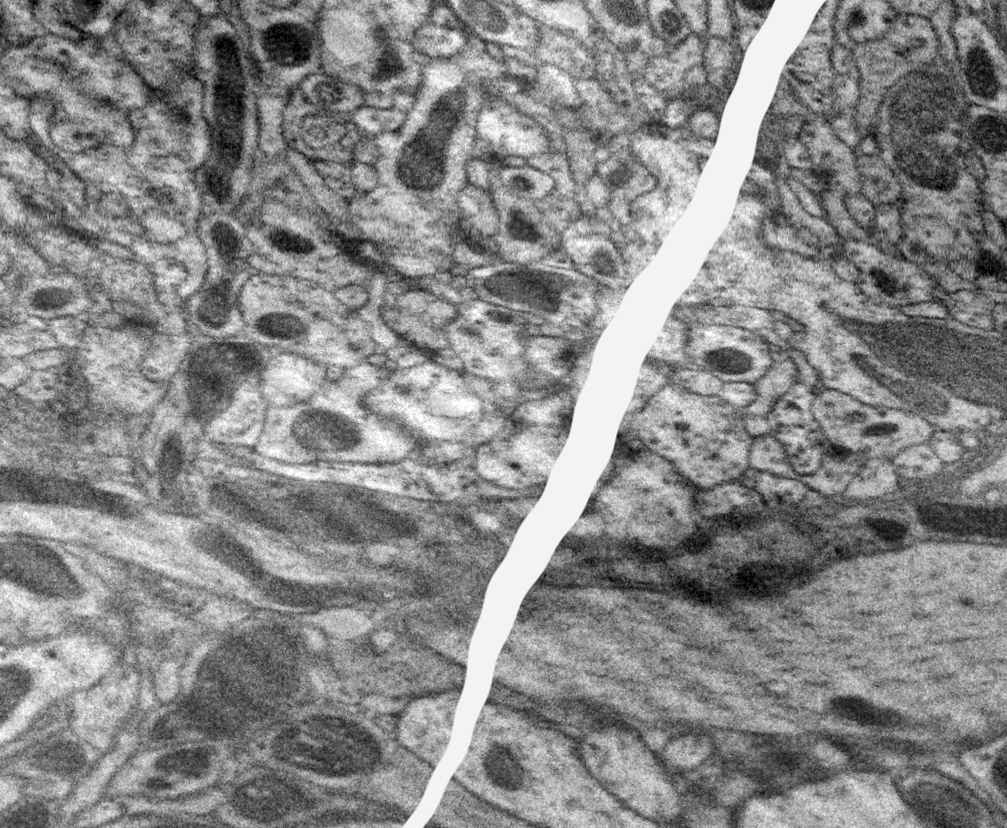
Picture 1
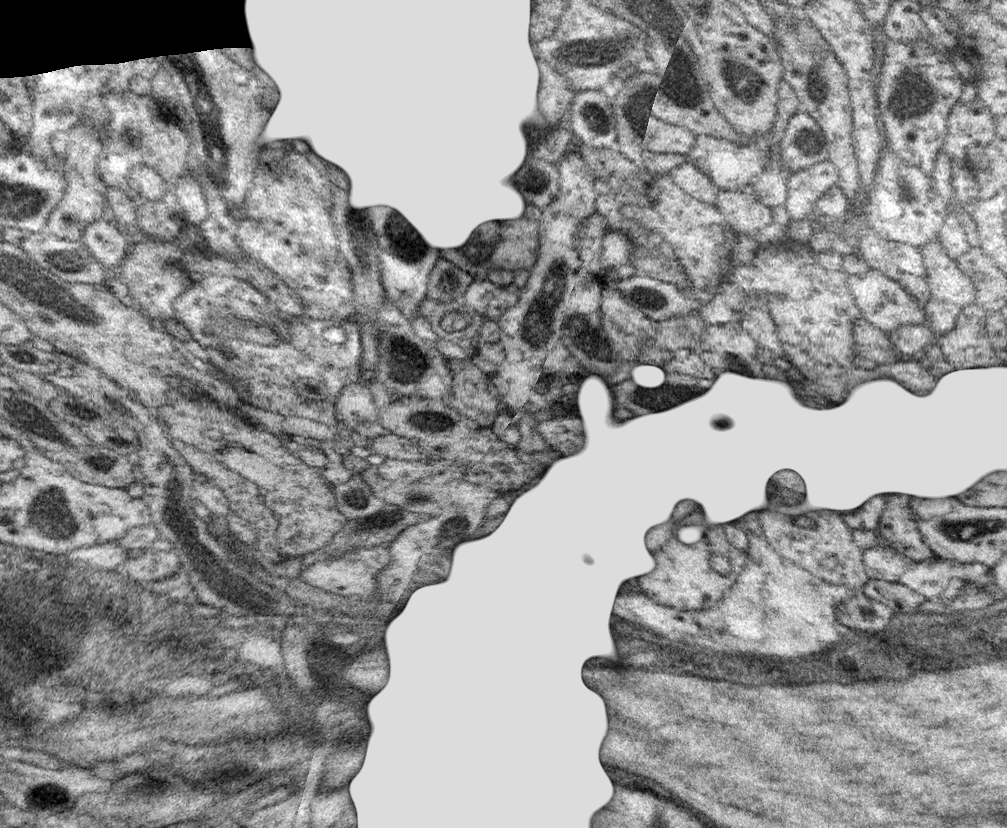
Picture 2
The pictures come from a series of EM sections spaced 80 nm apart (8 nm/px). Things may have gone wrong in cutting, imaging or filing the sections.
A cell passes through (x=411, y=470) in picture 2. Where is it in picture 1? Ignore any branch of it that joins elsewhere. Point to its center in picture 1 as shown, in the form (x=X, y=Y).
(x=278, y=311)

